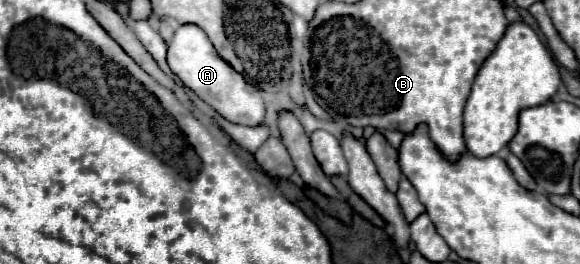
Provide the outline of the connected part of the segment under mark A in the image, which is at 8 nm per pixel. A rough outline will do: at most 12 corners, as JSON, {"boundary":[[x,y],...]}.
{"boundary":[[184,24],[168,66],[228,122],[264,122],[260,90]]}

